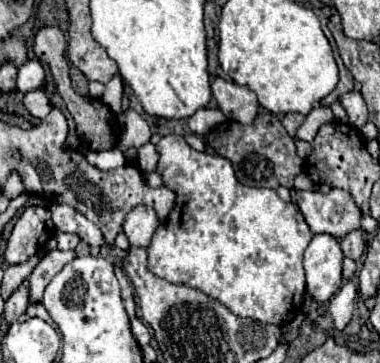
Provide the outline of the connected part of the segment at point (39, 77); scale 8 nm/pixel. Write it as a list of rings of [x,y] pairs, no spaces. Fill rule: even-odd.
[[[30,60],[26,62],[20,70],[18,70],[18,90],[20,92],[30,92],[30,90],[36,90],[36,88],[44,88],[46,84],[46,74],[44,74],[44,68],[38,60]]]

